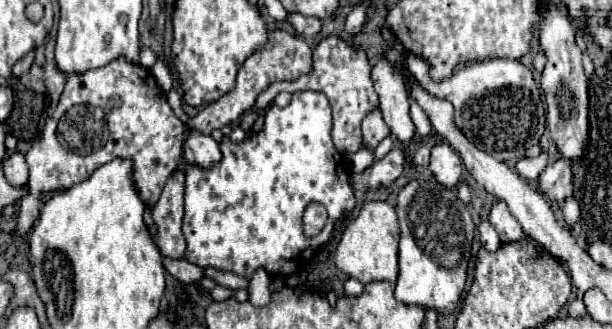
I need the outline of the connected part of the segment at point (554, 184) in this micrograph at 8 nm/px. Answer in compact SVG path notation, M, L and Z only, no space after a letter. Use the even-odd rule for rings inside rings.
M558 159L548 165L540 173L540 187L546 191L546 197L556 203L562 203L564 197L572 195L572 171L568 167L568 161Z

